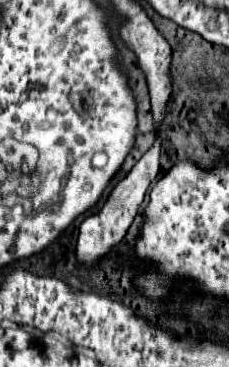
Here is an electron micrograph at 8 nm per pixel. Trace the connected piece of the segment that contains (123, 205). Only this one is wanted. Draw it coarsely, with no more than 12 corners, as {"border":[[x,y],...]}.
{"border":[[160,140],[80,224],[76,256],[96,264],[136,218],[160,172]]}

